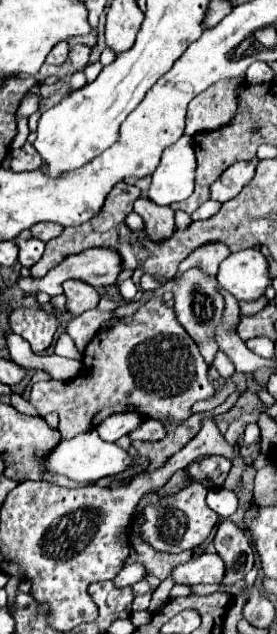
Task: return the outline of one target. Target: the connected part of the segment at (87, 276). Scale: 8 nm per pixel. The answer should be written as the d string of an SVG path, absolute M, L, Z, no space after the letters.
M90 248L90 250L84 250L80 254L68 256L62 264L52 268L44 278L32 278L32 276L24 278L24 276L20 276L16 280L16 284L26 294L38 296L40 292L46 292L48 296L58 296L58 294L62 294L62 284L66 280L82 280L82 282L86 282L94 288L100 288L100 286L106 286L106 284L114 284L118 272L120 272L120 256L114 250L110 250L110 248Z

